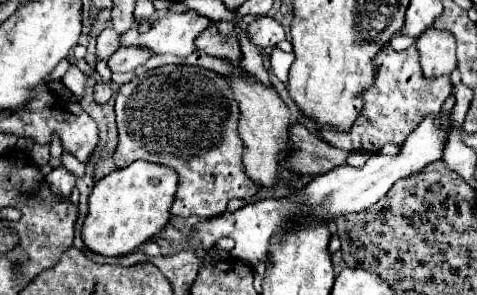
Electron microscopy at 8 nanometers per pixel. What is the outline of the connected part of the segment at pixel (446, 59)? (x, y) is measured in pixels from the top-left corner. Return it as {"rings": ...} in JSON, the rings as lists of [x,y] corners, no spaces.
{"rings":[[[434,27],[426,29],[416,39],[416,49],[420,53],[420,65],[426,77],[450,75],[456,69],[456,41],[448,31],[438,31]]]}

